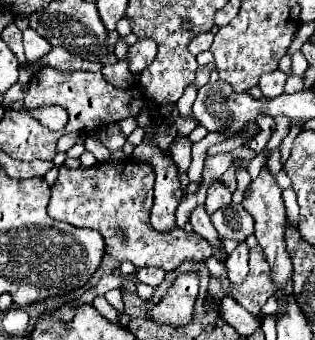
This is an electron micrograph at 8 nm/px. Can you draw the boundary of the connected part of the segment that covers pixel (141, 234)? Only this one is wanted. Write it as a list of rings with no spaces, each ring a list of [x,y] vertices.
[[[109,163],[89,169],[59,167],[57,183],[51,187],[49,215],[75,227],[95,229],[105,239],[105,253],[117,261],[131,261],[137,267],[157,265],[165,271],[175,269],[185,259],[211,257],[211,245],[196,233],[175,227],[170,232],[157,233],[149,225],[153,205],[155,173],[147,163]]]

